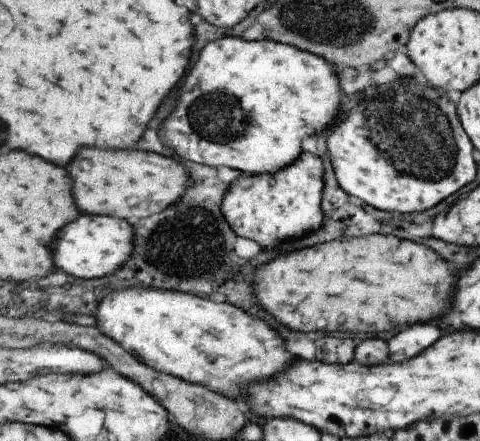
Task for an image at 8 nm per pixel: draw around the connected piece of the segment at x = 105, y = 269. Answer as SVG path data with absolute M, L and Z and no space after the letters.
M81 214L73 222L57 232L55 248L51 252L53 264L78 279L98 279L115 272L131 256L133 230L126 220L110 216L87 216Z

